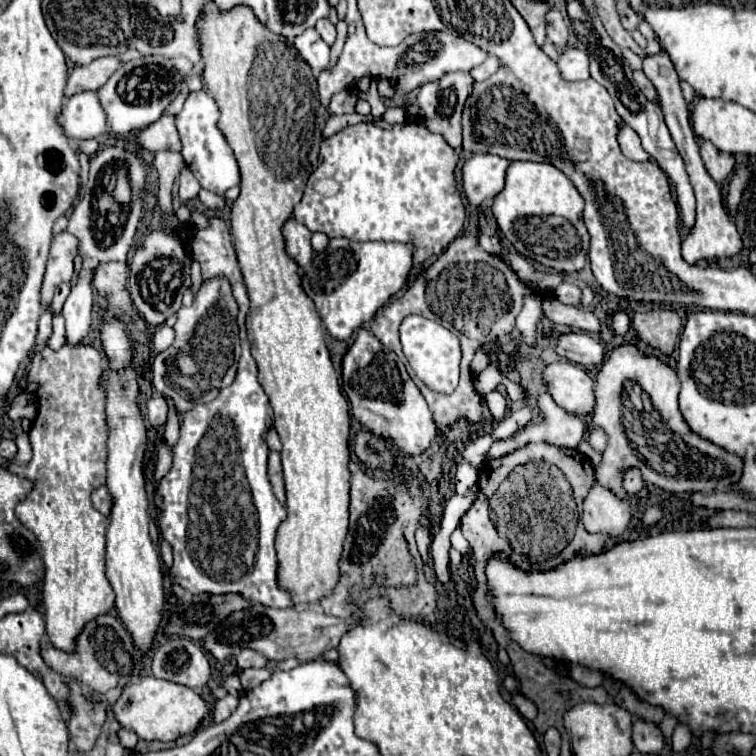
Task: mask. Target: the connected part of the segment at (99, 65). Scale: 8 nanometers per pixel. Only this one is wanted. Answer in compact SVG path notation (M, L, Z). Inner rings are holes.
M100 57L100 59L92 61L90 65L74 67L68 77L64 95L72 97L82 91L98 91L120 65L122 65L122 61L118 57Z

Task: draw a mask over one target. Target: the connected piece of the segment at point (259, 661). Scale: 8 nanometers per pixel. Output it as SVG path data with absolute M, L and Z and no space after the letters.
M244 649L238 657L236 657L236 663L238 663L238 669L250 669L250 667L266 667L268 659L252 649Z

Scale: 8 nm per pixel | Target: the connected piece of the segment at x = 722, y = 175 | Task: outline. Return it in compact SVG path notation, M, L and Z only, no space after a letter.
M702 141L700 155L704 161L704 167L717 184L720 184L732 173L734 169L734 155L718 151L710 141Z

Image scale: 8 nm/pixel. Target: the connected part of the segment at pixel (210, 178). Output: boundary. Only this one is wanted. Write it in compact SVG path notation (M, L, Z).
M196 91L190 93L190 97L184 103L184 109L176 115L176 127L180 131L180 139L184 145L182 147L184 161L194 171L200 185L216 195L224 195L230 187L240 185L240 169L232 147L226 143L222 131L218 129L218 119L220 109L216 101L208 93Z

